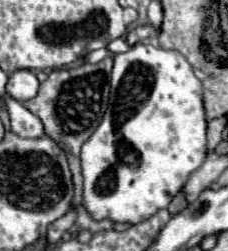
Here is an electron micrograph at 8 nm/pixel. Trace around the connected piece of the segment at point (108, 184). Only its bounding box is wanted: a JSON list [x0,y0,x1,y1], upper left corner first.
[80,42,208,224]

